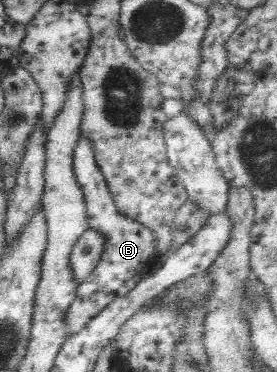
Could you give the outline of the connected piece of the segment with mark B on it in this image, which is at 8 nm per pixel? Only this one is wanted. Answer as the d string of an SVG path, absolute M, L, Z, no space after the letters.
M84 136L80 137L75 147L73 166L77 182L84 192L89 226L100 230L105 235L106 243L101 260L93 272L82 283L79 283L76 297L69 307L69 314L65 318L69 337L83 329L83 326L87 325L95 315L99 315L114 298L125 296L142 279L156 245L152 230L118 211L103 173L96 166L91 143Z

